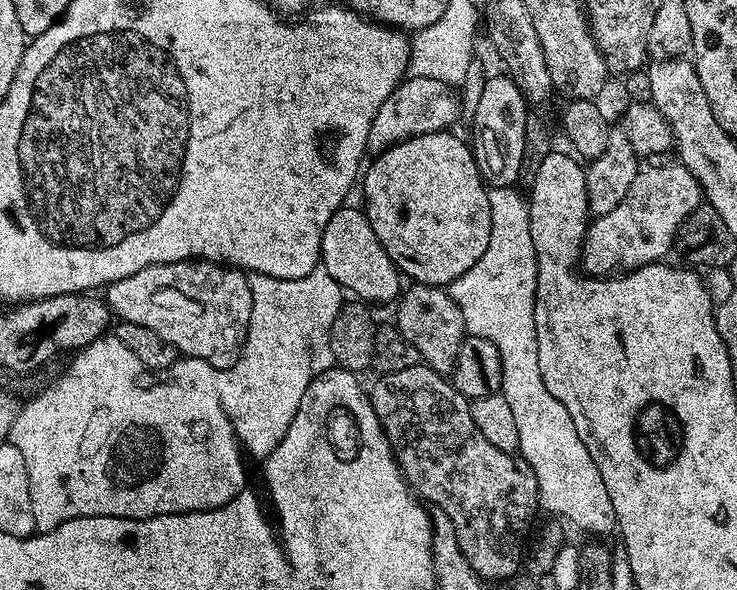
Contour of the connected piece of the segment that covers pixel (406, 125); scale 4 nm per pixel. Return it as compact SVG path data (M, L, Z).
M409 75L400 81L400 85L382 102L378 114L374 114L374 122L370 122L368 152L379 154L385 152L392 144L409 140L412 136L421 136L431 132L443 132L451 129L456 115L460 112L460 104L449 85L435 78L424 78Z

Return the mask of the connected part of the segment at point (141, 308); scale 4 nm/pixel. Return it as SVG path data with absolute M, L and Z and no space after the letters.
M179 260L176 264L155 264L138 270L138 274L130 274L130 278L122 278L107 285L107 292L106 303L113 317L125 324L137 324L146 326L146 330L154 330L154 334L170 342L170 346L174 346L181 357L204 360L213 368L231 368L244 351L252 313L252 287L248 276L239 268L191 260Z

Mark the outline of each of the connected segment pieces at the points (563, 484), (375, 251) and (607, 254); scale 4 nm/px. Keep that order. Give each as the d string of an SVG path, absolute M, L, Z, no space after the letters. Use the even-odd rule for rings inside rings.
M519 187L510 188L488 188L488 197L490 198L490 242L486 246L486 254L482 254L482 258L478 258L478 262L474 262L474 266L470 266L470 270L466 270L466 274L462 274L447 285L446 291L448 295L454 298L454 302L462 310L462 318L464 326L469 336L477 336L478 338L486 338L498 350L498 354L502 358L502 382L500 383L500 392L506 398L506 402L510 402L510 410L514 414L514 423L518 425L518 442L520 443L518 452L523 456L524 461L530 466L530 470L534 470L534 478L538 478L538 490L540 491L539 507L544 508L548 512L553 512L556 516L561 516L564 520L569 520L576 528L581 528L584 532L612 532L617 531L616 515L614 514L614 502L610 502L610 494L606 494L606 482L602 482L602 474L598 474L598 466L594 466L594 458L590 458L590 450L586 450L586 446L582 442L582 438L578 438L578 430L574 430L574 422L570 419L570 413L567 412L566 406L562 406L562 402L558 402L558 398L554 398L554 394L550 394L550 390L546 390L546 382L542 382L542 370L538 370L538 338L536 337L536 327L534 326L534 306L536 305L536 255L534 254L534 242L530 238L530 218L528 217L528 196L519 192Z
M339 208L334 218L326 222L326 230L322 230L319 263L345 293L352 295L353 292L357 301L369 306L391 305L401 295L402 273L390 258L390 254L386 254L382 242L378 242L378 234L374 234L374 226L370 226L367 212L356 208Z
M673 162L673 164L660 164L657 168L645 167L634 178L622 202L605 216L597 216L589 223L582 249L583 271L592 278L607 278L625 270L663 261L667 257L664 255L671 250L672 243L677 243L685 220L701 207L701 204L700 184L685 164Z

